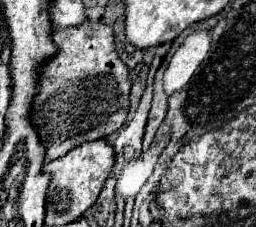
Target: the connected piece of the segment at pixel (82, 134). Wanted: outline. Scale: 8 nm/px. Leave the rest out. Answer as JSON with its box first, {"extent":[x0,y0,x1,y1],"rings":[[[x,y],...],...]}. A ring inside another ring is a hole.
{"extent":[29,19,131,161],"rings":[[[87,19],[81,25],[75,25],[69,29],[55,29],[51,33],[51,37],[57,47],[57,53],[41,63],[39,79],[37,79],[37,93],[33,97],[31,115],[29,115],[35,131],[41,135],[41,143],[45,147],[45,157],[49,161],[65,155],[67,151],[71,151],[73,147],[77,147],[85,141],[105,139],[107,135],[115,133],[127,117],[129,89],[131,89],[129,71],[115,51],[113,29],[109,29],[109,25]]]}

